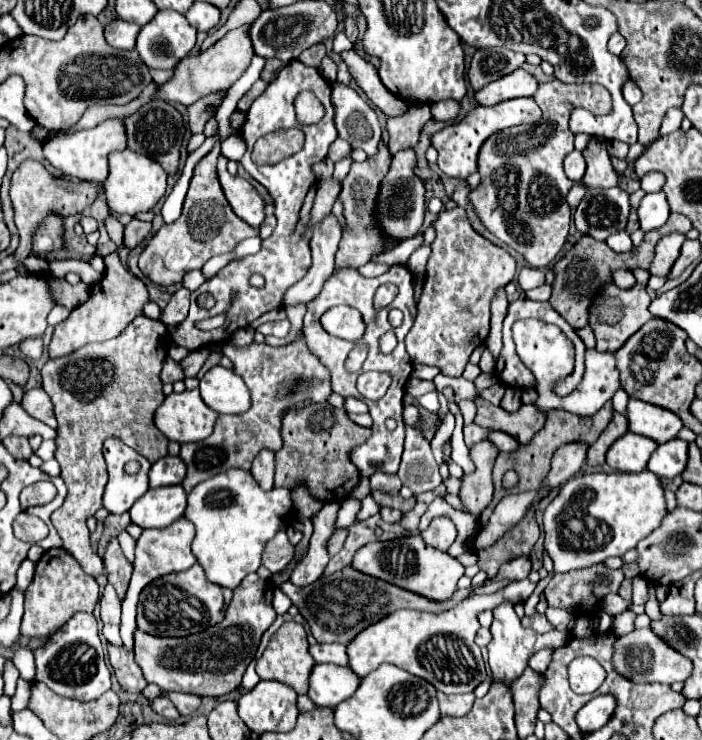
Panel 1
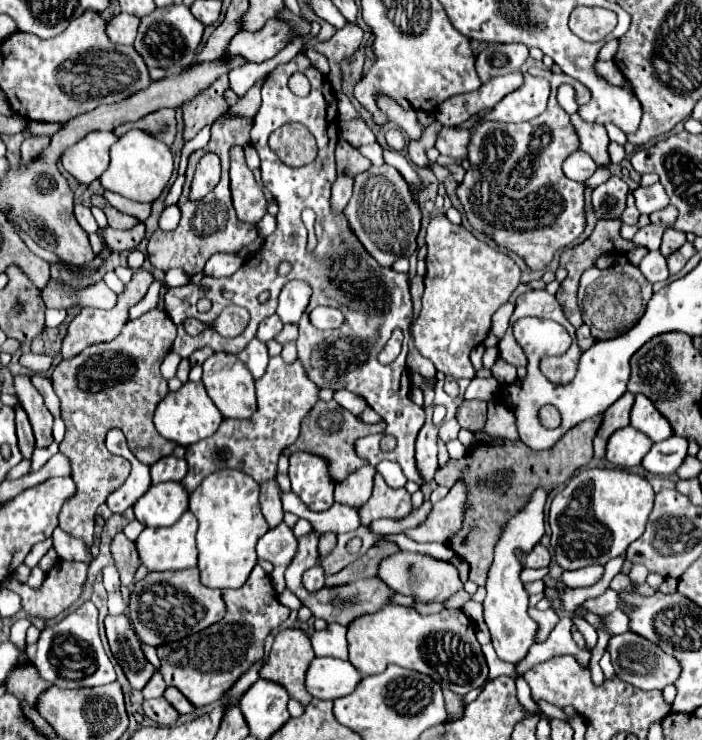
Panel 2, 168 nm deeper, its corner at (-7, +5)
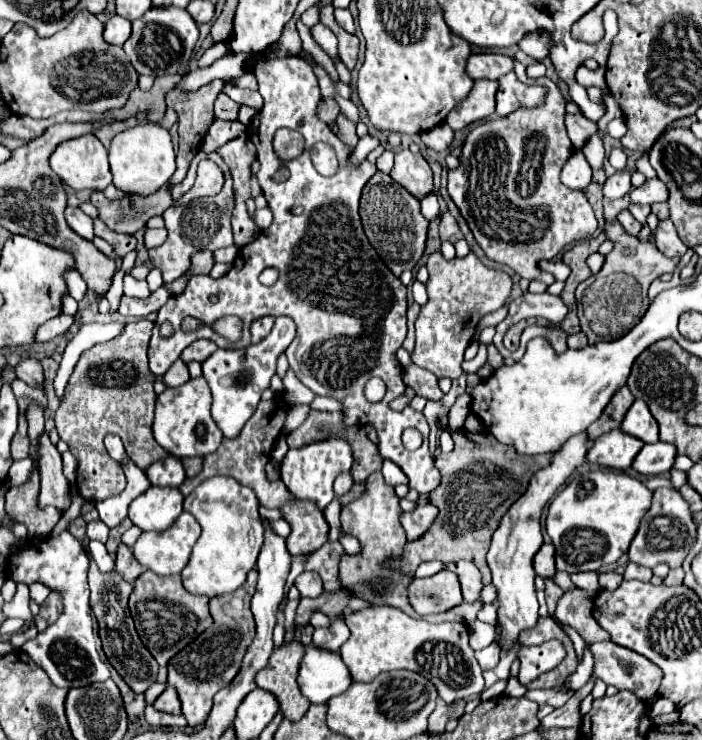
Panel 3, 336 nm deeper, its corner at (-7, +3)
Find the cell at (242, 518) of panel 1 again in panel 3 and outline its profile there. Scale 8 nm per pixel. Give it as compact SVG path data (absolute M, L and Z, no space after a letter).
M210 478L184 498L184 510L202 526L202 536L194 544L188 566L182 570L184 588L190 594L208 598L238 590L246 582L246 574L256 566L264 540L256 494L232 478Z

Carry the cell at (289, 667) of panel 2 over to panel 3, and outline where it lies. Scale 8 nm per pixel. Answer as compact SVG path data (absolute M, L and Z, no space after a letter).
M298 642L282 644L272 652L268 666L256 674L258 688L276 696L280 704L280 714L290 722L298 722L310 706L310 702L298 690L296 682L302 654L304 654L302 644Z

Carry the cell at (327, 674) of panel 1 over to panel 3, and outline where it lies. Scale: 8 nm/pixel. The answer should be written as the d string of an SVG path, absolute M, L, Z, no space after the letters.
M312 644L304 646L304 650L306 652L298 672L302 696L306 696L312 704L326 704L332 696L348 690L352 678L340 654L320 650Z

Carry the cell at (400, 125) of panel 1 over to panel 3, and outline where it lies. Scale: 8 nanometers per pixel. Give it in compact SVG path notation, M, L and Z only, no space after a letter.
M398 150L396 164L390 170L390 176L418 200L434 192L432 170L428 162L422 158L422 154L412 154L410 150Z

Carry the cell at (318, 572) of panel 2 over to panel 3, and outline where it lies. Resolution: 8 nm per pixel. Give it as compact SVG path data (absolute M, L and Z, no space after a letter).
M304 572L294 580L294 586L300 590L300 596L306 598L318 598L322 594L322 582L318 574L312 572Z

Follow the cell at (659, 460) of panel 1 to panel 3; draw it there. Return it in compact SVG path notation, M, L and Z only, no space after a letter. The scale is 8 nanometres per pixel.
M666 442L644 444L644 448L634 458L632 468L638 474L654 476L654 474L668 472L674 464L674 458L676 458L676 448L672 444L666 444Z

